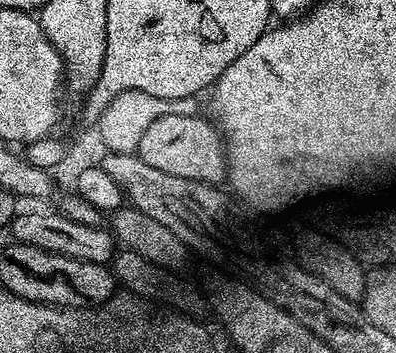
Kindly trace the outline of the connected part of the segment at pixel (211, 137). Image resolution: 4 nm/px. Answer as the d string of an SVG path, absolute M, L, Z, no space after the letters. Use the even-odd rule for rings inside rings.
M161 115L150 123L141 133L138 156L153 169L161 169L161 173L173 173L177 177L201 179L205 183L222 180L227 166L225 139L218 126L199 115Z

